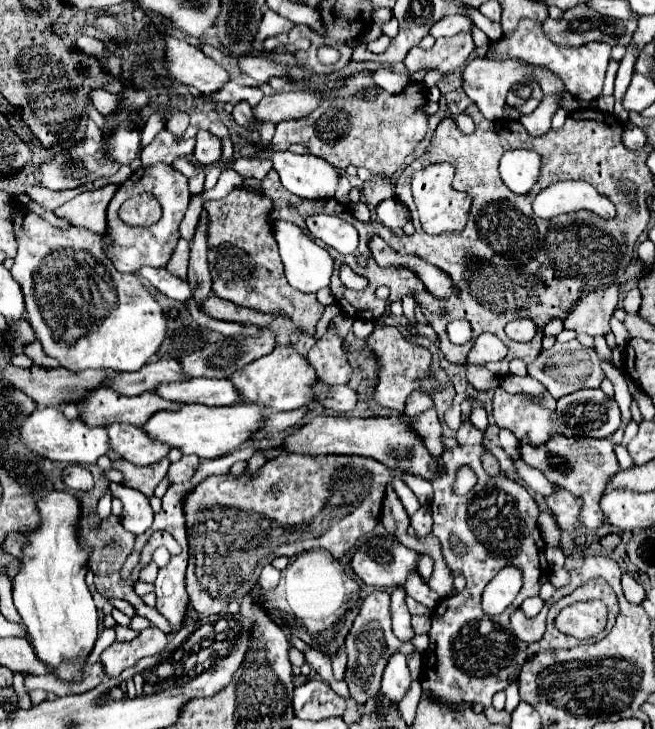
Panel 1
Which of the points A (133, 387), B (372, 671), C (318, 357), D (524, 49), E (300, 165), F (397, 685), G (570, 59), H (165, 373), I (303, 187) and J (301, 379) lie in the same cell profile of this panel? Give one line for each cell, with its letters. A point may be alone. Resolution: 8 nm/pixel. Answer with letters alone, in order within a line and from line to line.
A H
B
C
D G
E I
F
J

